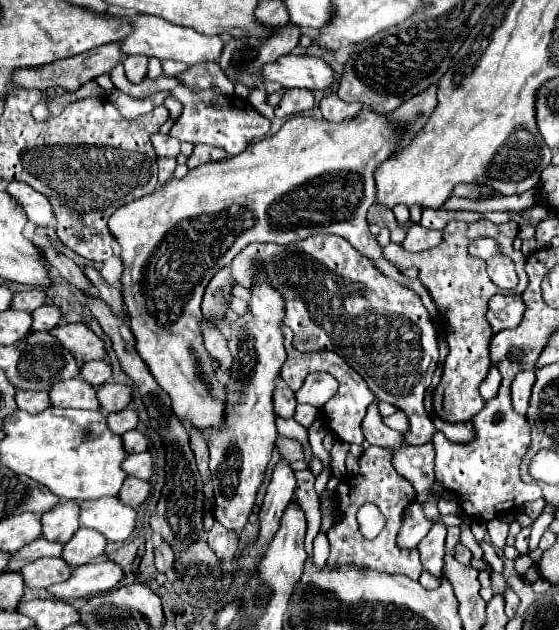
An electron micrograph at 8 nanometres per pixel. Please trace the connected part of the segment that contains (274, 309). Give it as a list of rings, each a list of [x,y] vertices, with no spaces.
[[[261,273],[255,279],[247,315],[239,317],[231,327],[229,349],[235,361],[227,383],[227,421],[221,431],[209,433],[209,469],[215,491],[213,515],[223,527],[233,531],[243,529],[253,511],[255,495],[263,481],[263,473],[277,439],[273,389],[281,365],[285,363],[281,333],[283,315],[285,303],[281,293],[275,293],[267,277]]]

